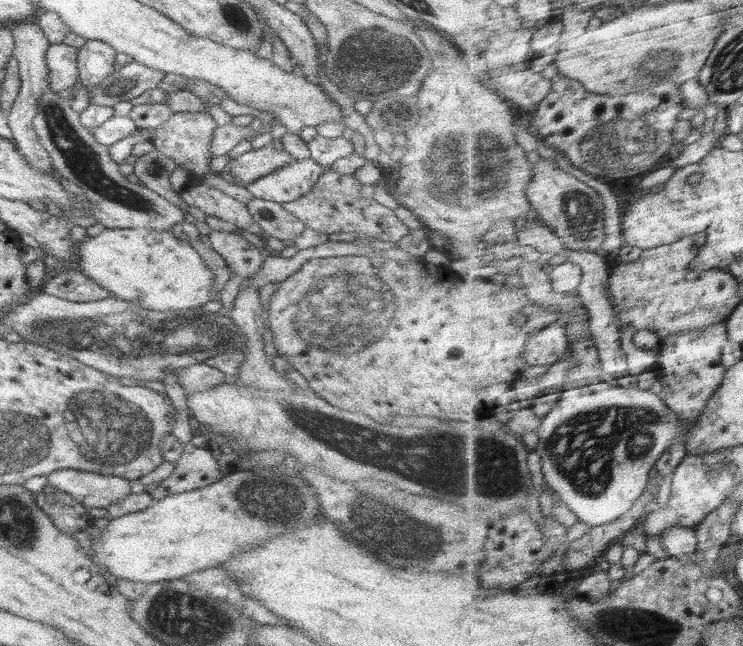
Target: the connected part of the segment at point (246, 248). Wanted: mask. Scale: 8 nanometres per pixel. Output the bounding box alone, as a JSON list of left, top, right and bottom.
[209,230,264,278]

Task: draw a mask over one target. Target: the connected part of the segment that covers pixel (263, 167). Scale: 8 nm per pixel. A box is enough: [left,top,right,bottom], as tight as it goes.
[229,145,295,187]

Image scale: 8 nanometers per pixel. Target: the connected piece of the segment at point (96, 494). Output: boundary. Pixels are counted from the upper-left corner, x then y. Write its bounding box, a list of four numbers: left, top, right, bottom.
[48,468,131,508]

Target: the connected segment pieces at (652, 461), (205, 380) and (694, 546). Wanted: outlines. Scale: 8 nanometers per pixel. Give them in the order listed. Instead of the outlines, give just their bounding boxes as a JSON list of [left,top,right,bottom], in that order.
[[536,383,694,527],[174,362,229,392],[661,526,699,562]]

